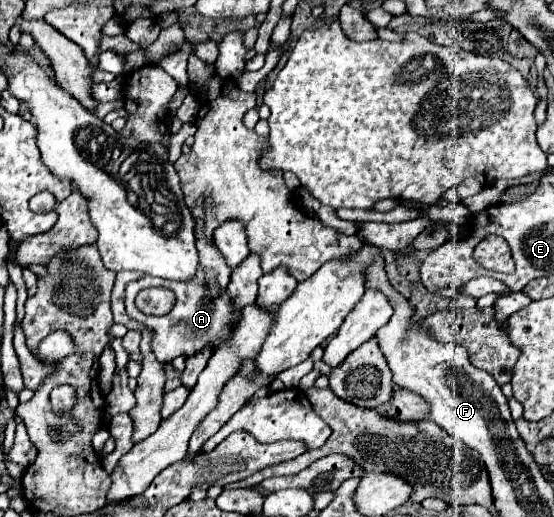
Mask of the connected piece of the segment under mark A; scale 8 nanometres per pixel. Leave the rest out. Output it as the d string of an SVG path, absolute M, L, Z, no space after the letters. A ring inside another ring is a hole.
M200 236L196 240L196 246L198 246L198 252L200 252L200 268L198 268L198 274L192 280L174 282L174 280L144 276L136 282L130 282L128 288L126 288L126 312L134 320L138 320L138 322L142 322L142 324L146 324L148 328L154 330L152 350L162 364L172 362L180 354L186 356L186 358L192 356L192 354L198 354L208 344L212 344L216 348L222 340L228 338L232 326L240 320L240 312L232 314L230 296L226 294L226 284L230 280L230 268L226 266L222 254L214 246L214 242L206 240L204 236ZM146 288L168 288L168 290L172 290L174 296L176 296L172 310L168 314L162 314L162 316L146 316L144 312L140 312L134 298L138 296L138 292L142 292Z

